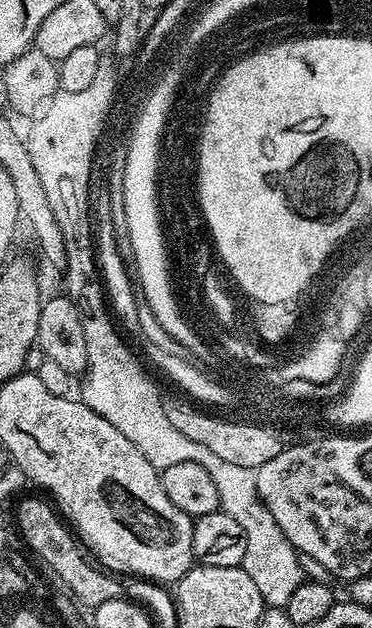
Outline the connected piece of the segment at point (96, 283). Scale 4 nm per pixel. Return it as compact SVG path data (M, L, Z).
M96 79L94 84L90 84L90 88L85 88L82 92L58 92L53 96L51 102L47 103L46 111L48 110L48 114L41 113L35 119L37 122L33 124L28 138L26 134L30 160L34 160L34 172L38 172L38 180L42 180L42 188L46 188L46 200L50 200L54 220L58 220L58 228L62 228L64 247L66 248L66 264L68 265L68 269L62 274L65 284L68 285L66 294L80 309L82 328L86 332L88 369L82 378L84 381L82 400L90 409L98 412L98 416L102 416L102 420L110 420L110 424L114 424L114 428L118 428L118 432L122 432L122 436L126 436L126 440L130 440L130 444L134 444L134 448L138 448L138 452L142 452L142 456L146 456L146 460L150 460L150 464L155 466L157 470L162 471L170 468L170 464L193 462L194 464L202 464L202 468L206 468L206 472L210 472L210 476L214 480L214 488L218 488L220 510L225 514L234 516L234 520L238 520L238 524L242 524L242 532L246 532L248 543L246 544L246 556L242 563L246 576L250 576L250 580L254 580L254 585L258 588L265 607L285 607L294 590L306 581L306 575L304 575L303 568L300 567L301 555L290 544L290 540L286 540L282 528L278 528L274 516L270 516L270 512L260 501L256 471L242 468L238 464L229 464L228 461L214 456L214 452L210 452L210 448L202 448L202 444L194 444L194 440L182 436L182 432L178 432L178 428L174 428L174 424L170 424L170 420L166 420L162 397L160 398L159 392L156 391L155 384L148 379L147 372L136 363L135 356L128 351L127 344L120 339L120 336L122 337L121 331L110 313L105 288L98 273L97 259L94 257L94 251L92 252L92 222L88 219L88 186L90 187L92 182L92 153L96 151L100 114L103 105L109 99L109 94L111 91L107 81L101 79Z

